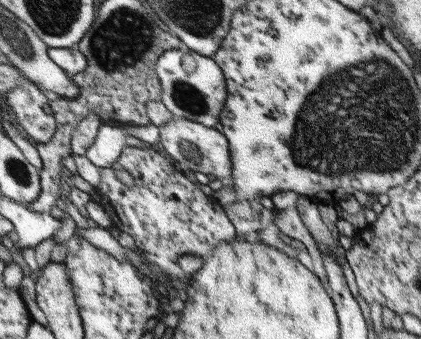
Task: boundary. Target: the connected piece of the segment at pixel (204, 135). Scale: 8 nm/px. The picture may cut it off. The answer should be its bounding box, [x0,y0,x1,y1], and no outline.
[159,117,233,181]

